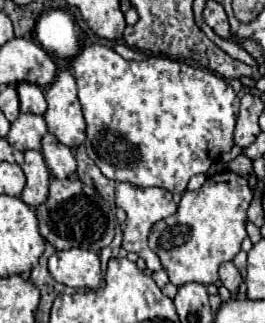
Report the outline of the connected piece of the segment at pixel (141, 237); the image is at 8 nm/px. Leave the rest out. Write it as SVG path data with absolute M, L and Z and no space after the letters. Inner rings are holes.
M118 183L118 187L116 187L116 205L126 211L126 229L124 229L122 247L126 251L138 253L138 257L142 257L146 261L146 267L150 271L160 271L162 263L160 263L158 255L154 251L150 251L148 235L150 235L150 229L152 229L154 223L158 223L158 221L162 221L162 219L176 213L176 203L172 201L172 195L164 189L160 189L160 187L142 189L142 187L136 187L136 185L130 185L130 183Z

